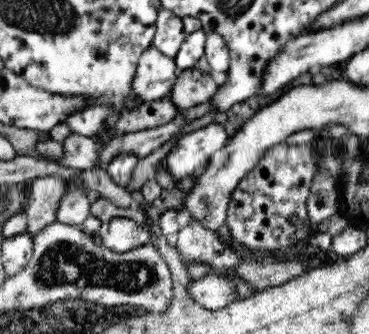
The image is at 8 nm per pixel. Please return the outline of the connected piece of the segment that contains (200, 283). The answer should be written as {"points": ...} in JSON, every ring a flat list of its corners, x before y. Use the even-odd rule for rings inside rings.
{"points":[[207,275,194,280,190,278,186,287,186,296,203,309,224,308,238,299,233,286,233,283,219,276]]}

